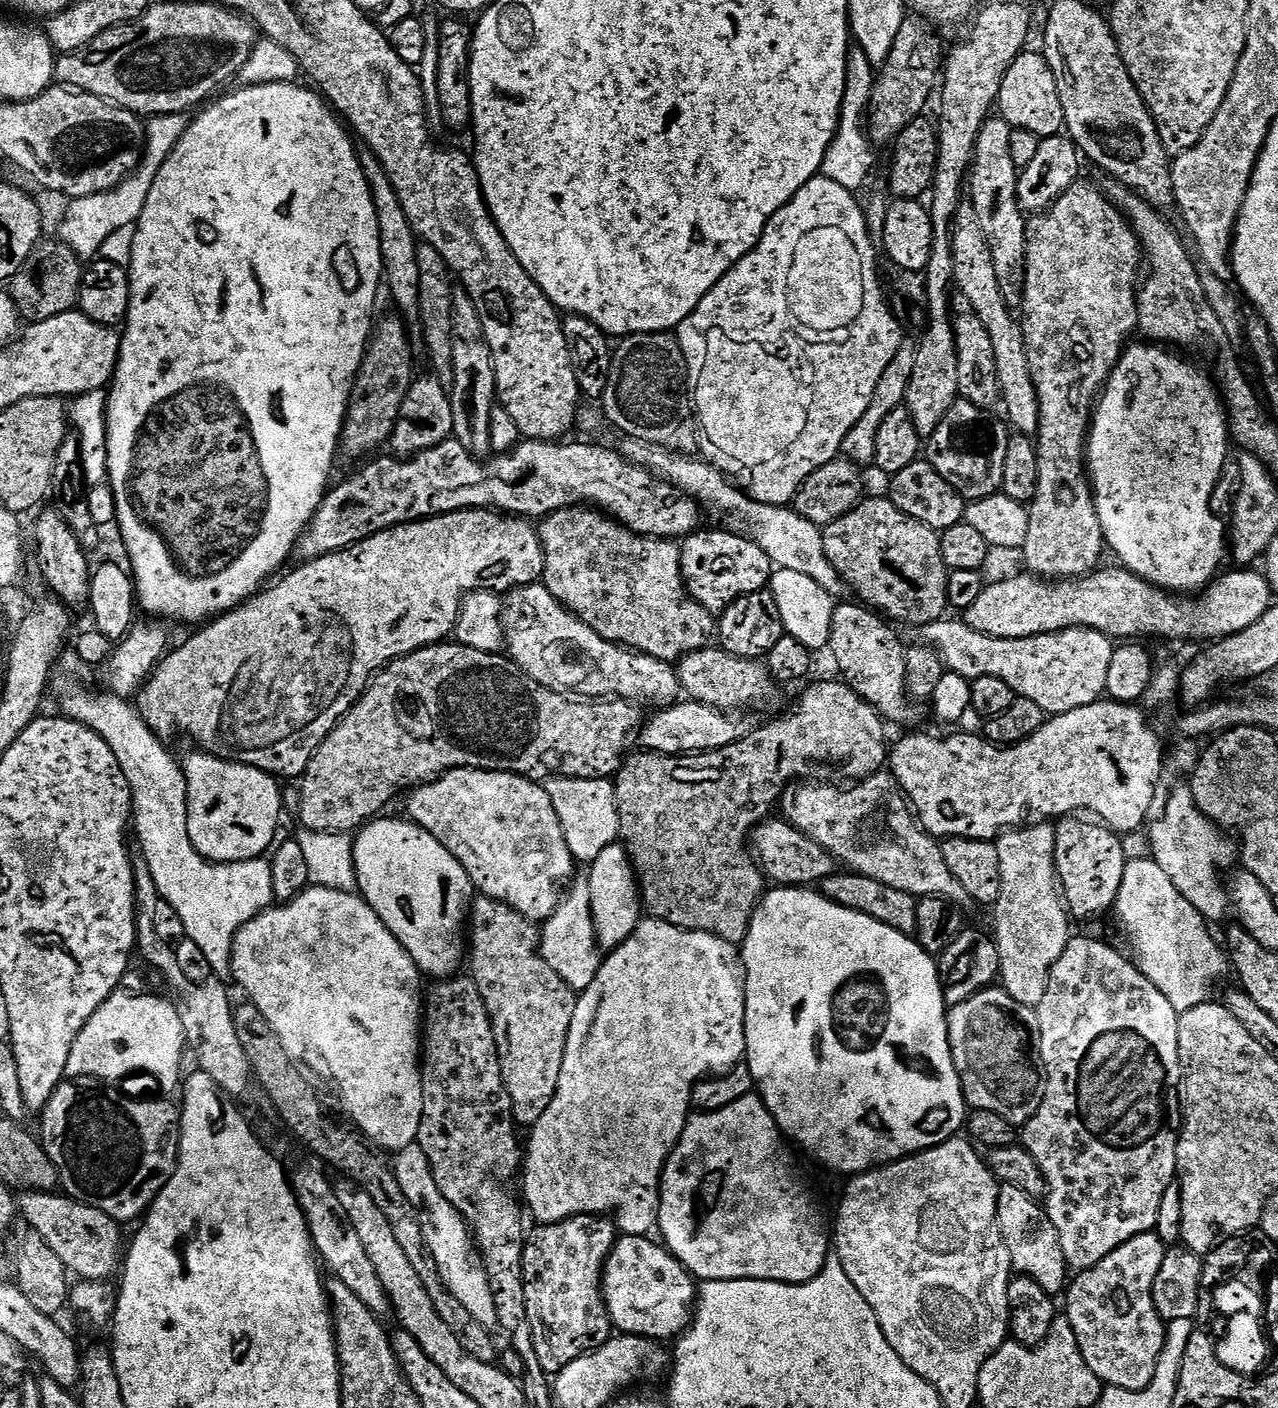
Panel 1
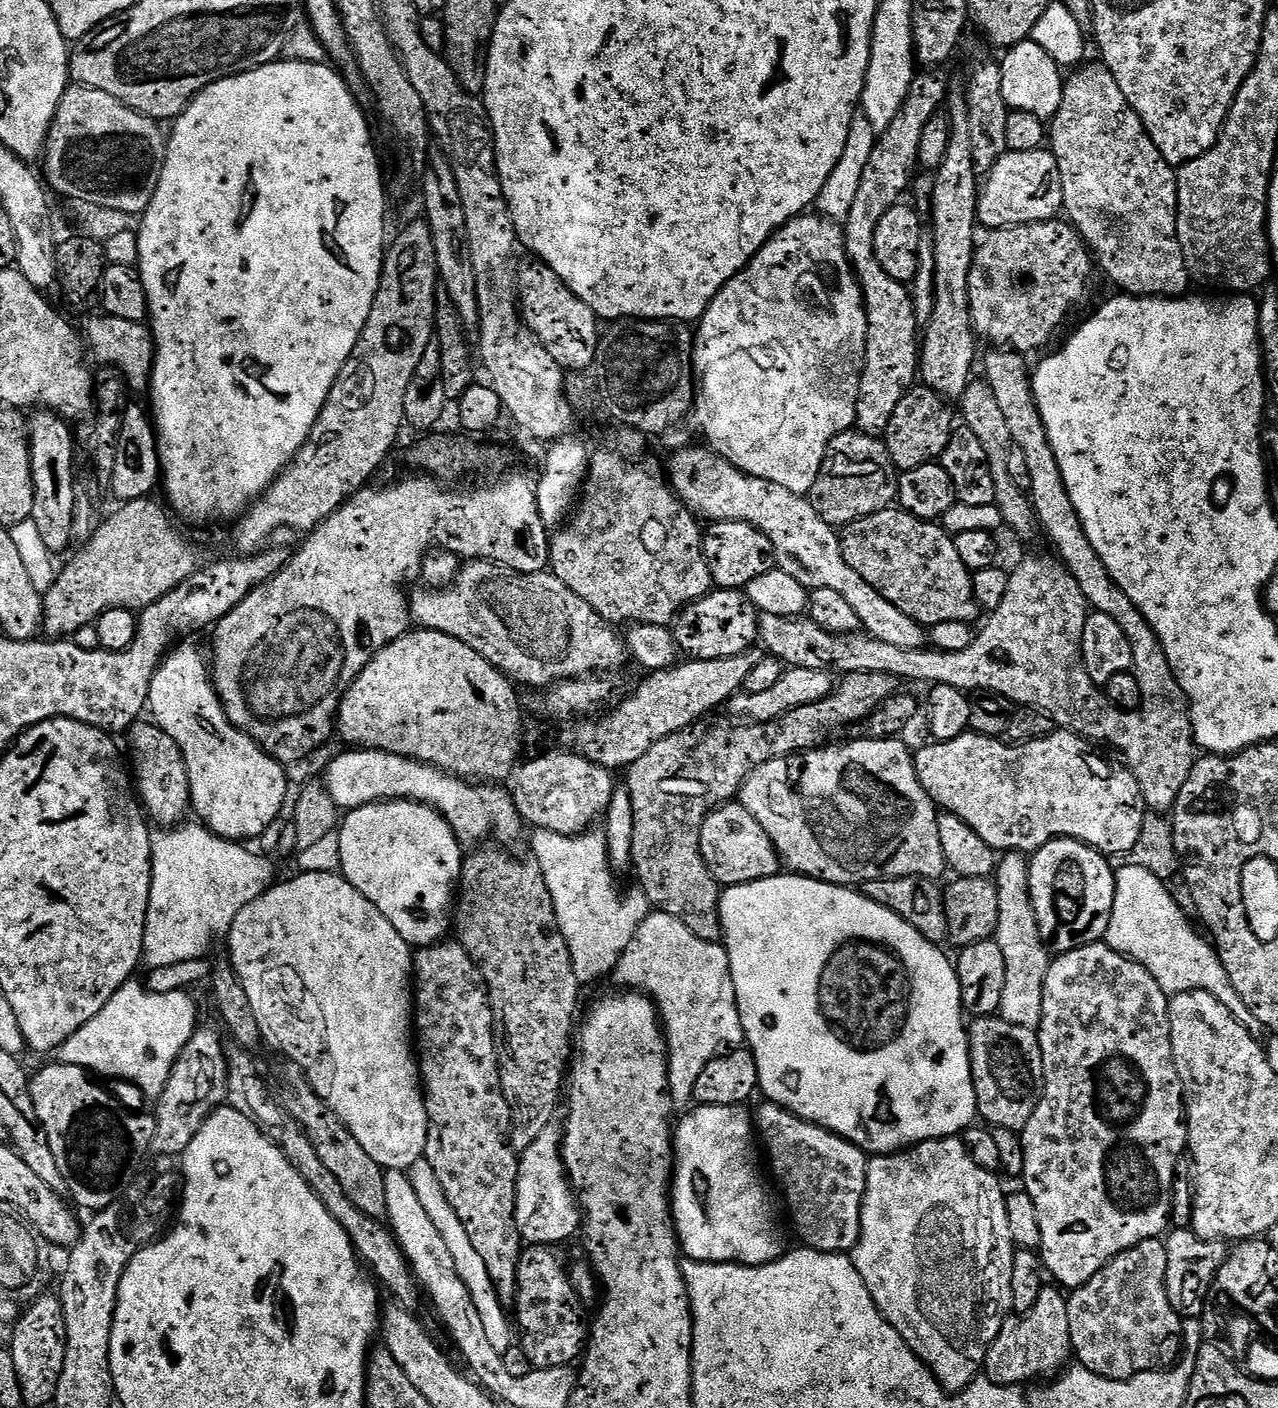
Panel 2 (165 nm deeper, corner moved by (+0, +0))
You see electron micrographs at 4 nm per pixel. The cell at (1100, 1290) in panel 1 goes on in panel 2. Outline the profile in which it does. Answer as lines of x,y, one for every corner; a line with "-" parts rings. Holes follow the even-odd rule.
1157,1238
1155,1240
1147,1240
1137,1246
1126,1250
1122,1255
1115,1256
1113,1260
1105,1266
1101,1272
1094,1274
1094,1278
1090,1278
1081,1286
1075,1289
1068,1296
1068,1313
1070,1314
1070,1338
1072,1339
1072,1350
1075,1359
1079,1361
1083,1367
1089,1368
1094,1374
1105,1376
1108,1380
1129,1380
1132,1376
1137,1376
1143,1372
1155,1372
1157,1370
1167,1370
1179,1361
1182,1355
1182,1345
1184,1342
1184,1320
1176,1313
1174,1306
1170,1306
1170,1298
1166,1290
1166,1246
1164,1240

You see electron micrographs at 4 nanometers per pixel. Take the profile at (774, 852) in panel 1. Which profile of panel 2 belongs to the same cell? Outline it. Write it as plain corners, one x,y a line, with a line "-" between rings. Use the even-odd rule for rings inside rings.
739,802
721,804
704,820
700,831
700,849
706,866
721,886
749,884
762,878
781,875
782,861
770,834
762,830
758,818

